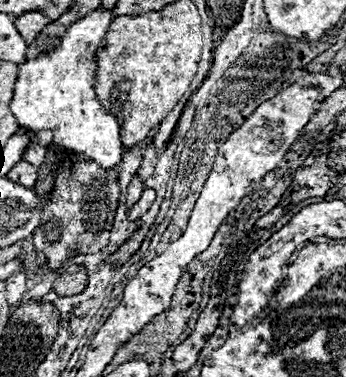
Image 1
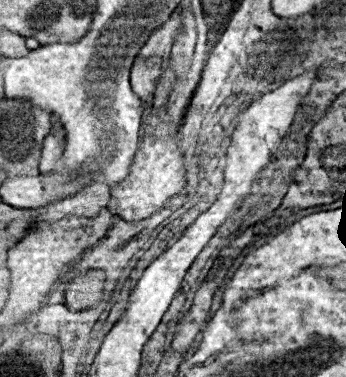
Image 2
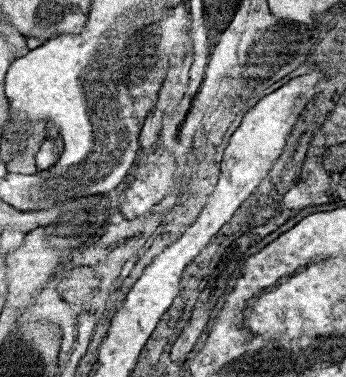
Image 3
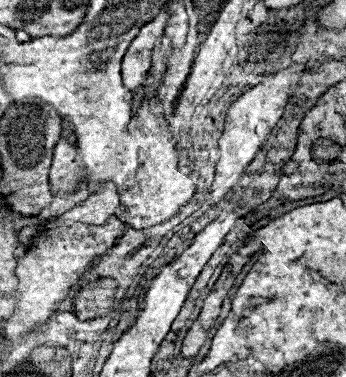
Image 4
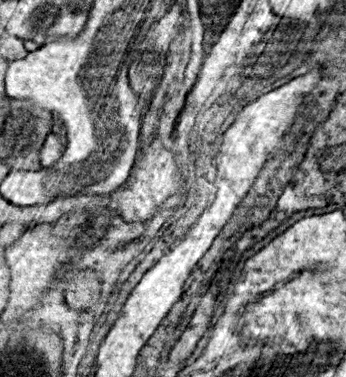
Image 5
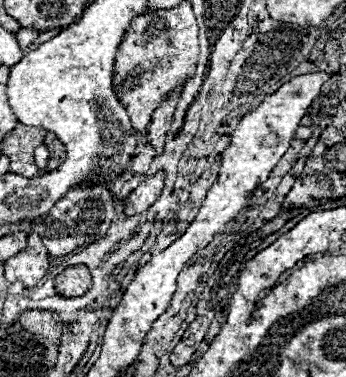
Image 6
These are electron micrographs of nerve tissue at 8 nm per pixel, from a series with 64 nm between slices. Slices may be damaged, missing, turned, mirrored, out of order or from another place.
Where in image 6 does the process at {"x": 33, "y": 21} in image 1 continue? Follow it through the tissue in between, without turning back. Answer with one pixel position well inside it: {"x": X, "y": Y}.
{"x": 25, "y": 36}

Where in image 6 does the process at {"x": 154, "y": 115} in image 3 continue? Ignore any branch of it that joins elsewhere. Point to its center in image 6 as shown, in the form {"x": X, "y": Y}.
{"x": 142, "y": 163}

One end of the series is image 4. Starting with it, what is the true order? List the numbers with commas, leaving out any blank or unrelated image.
4, 2, 5, 3, 6, 1

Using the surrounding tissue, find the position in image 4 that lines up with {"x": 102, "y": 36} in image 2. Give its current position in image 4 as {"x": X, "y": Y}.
{"x": 93, "y": 28}

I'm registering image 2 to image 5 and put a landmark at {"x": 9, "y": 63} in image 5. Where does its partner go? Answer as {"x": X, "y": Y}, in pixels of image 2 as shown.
{"x": 10, "y": 62}

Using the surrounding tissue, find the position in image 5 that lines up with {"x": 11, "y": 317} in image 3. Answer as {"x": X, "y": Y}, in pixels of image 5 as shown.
{"x": 14, "y": 316}

